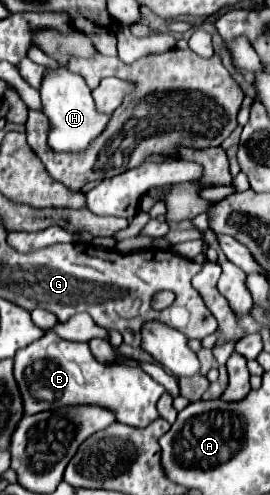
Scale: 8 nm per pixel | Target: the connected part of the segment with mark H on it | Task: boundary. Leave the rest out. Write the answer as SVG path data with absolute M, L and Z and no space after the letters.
M45 67L43 81L41 81L41 99L43 99L43 111L51 121L51 133L49 133L49 145L55 151L83 151L99 131L109 121L109 115L99 115L95 111L95 101L91 97L91 89L87 87L85 79L77 73L71 73L67 67L49 69Z

